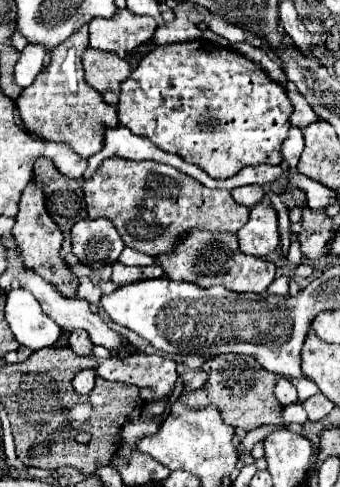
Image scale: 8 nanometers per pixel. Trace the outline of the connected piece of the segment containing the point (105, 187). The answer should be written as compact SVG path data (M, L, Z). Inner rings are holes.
M108 158L90 180L84 180L88 216L114 222L124 244L148 256L172 254L190 230L232 232L248 222L248 208L234 202L228 190L210 190L180 170L158 162Z

